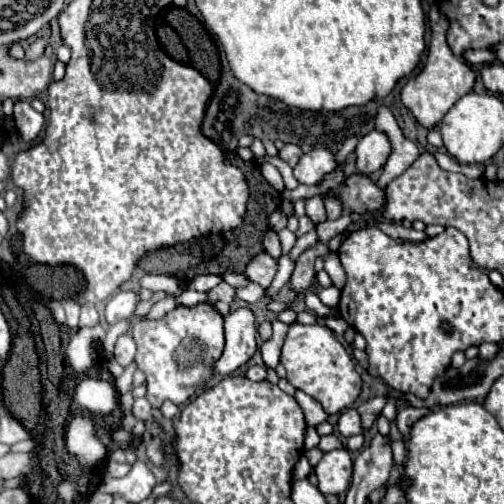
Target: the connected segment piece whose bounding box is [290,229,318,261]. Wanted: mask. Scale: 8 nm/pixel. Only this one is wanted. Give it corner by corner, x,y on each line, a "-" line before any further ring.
312,229
312,231
308,231
308,233
304,233
304,235
300,235
298,239
296,239
296,243
294,243
294,247
290,249
290,259
292,261
296,261
306,249
310,249
310,247
314,247
318,243
318,235
316,235
316,229

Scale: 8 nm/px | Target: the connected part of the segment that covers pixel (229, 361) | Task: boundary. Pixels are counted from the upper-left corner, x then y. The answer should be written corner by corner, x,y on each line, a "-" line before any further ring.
236,309
224,317
226,347
222,357
214,363
212,371
220,375
230,375
240,365
248,363
256,353
256,323
250,309

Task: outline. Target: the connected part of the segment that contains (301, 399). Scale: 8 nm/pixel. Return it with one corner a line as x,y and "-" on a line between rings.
296,391
296,401
298,401
298,405
302,407
302,411
304,411
304,419
306,419
306,425
310,425
310,427
316,427
316,425
320,425
320,423
324,423
326,421
326,411
322,409
322,405
316,401
316,399
312,399
310,395
306,395
304,391

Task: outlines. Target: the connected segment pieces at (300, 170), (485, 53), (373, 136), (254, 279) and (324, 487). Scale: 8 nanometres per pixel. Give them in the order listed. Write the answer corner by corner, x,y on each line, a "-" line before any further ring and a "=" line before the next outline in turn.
318,147
300,157
298,165
294,167
294,177
298,179
298,183
316,185
318,181
322,181
324,175
328,175
336,167
338,167
338,163
336,163
334,153
330,149
=
466,49
464,51
464,59
472,65
484,65
484,63
490,63
494,61
494,53
490,49
=
374,129
368,135
364,135
356,147
356,167
360,173
370,175
386,163
390,153
392,153
392,145
386,133
=
267,252
256,255
244,269
244,277
250,283
258,283
262,289
267,289
273,278
270,278
270,260
272,257
=
334,449
324,453
320,463
316,465
318,489
324,495
338,495
344,493
350,485
352,477
352,459
346,449

